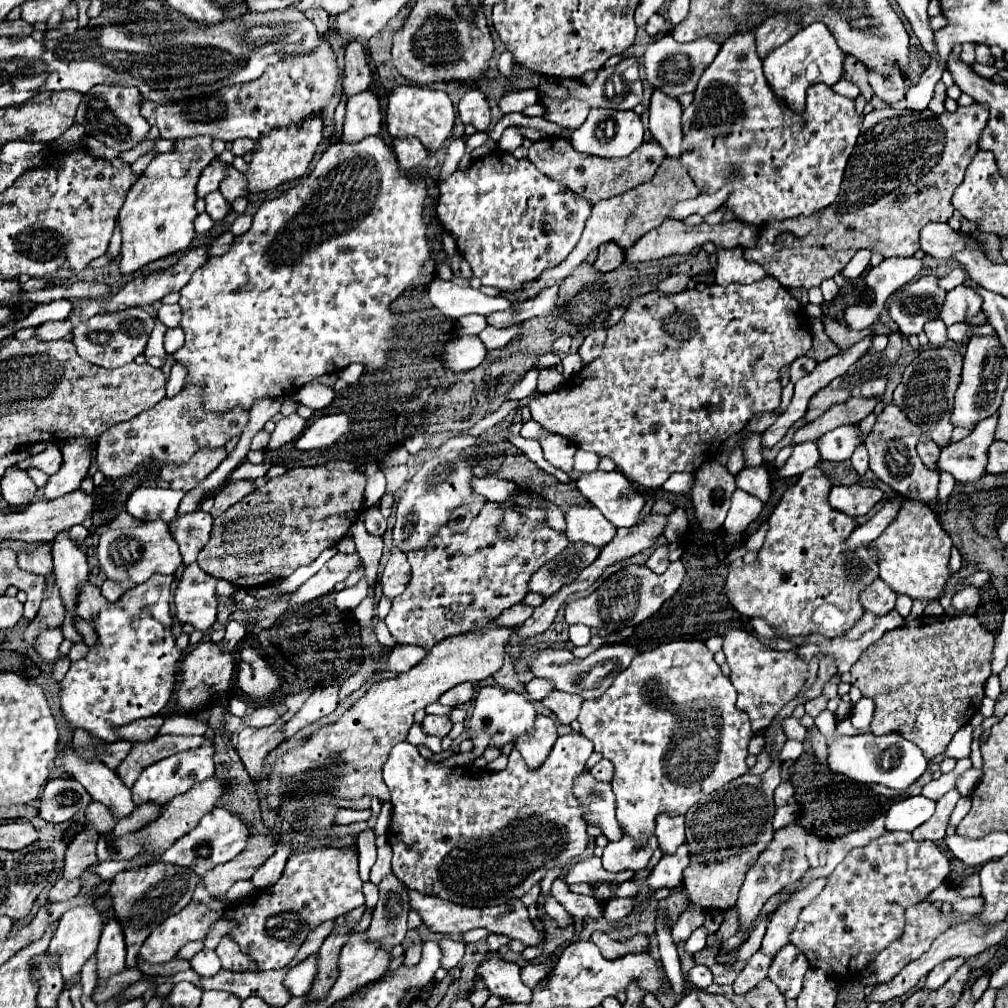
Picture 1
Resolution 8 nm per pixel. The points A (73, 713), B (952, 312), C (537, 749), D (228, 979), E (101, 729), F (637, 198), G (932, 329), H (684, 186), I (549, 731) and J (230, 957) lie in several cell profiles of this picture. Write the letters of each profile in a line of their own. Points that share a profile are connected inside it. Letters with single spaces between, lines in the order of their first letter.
A E
B
C I
D
F H
G
J

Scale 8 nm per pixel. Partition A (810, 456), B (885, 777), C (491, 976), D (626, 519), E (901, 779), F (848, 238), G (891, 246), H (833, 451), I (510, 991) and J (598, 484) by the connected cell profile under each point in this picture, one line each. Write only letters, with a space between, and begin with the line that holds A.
A
B E
C I
D J
F G
H

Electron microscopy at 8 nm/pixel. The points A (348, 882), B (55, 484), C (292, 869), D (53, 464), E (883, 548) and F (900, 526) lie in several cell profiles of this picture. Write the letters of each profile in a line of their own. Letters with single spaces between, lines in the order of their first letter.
A C
B
D
E F

